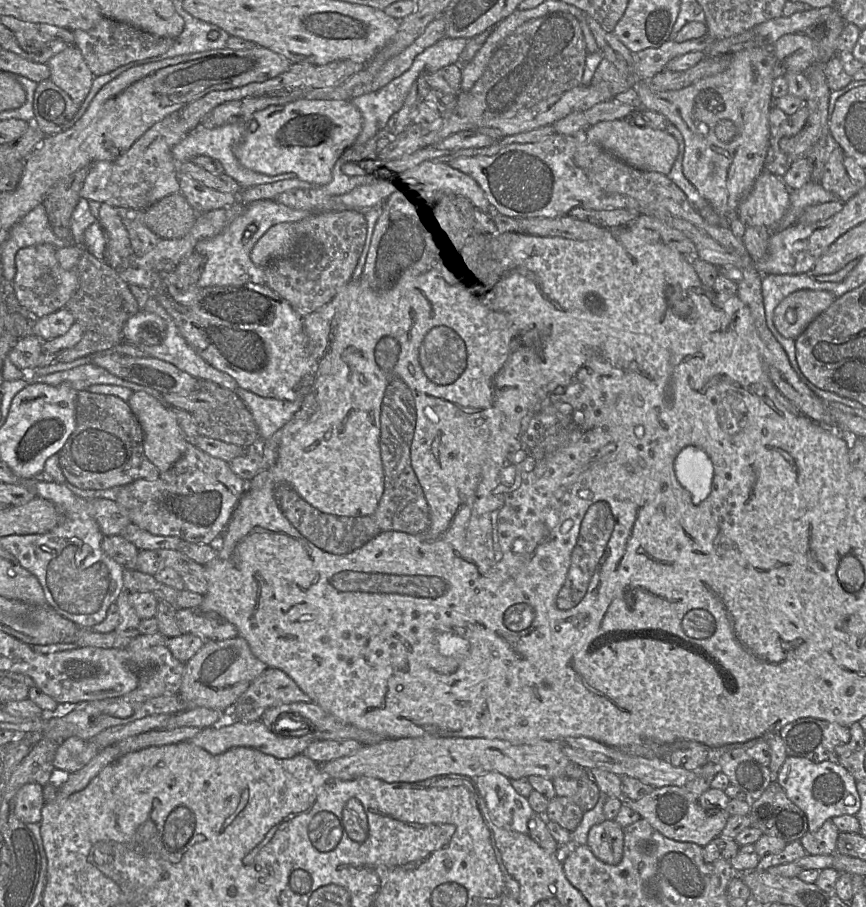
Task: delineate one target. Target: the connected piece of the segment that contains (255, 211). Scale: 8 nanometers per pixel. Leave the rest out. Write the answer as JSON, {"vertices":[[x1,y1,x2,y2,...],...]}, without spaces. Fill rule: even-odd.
{"vertices":[[259,200,247,204,244,212,234,219,220,234,211,239,201,240,196,244,195,252,204,256,206,263,195,285,202,288,238,286,246,283,264,285,264,267,255,265,250,258,254,245,272,226,280,223,295,223,310,215,308,211,293,209,277,203,275,200]]}

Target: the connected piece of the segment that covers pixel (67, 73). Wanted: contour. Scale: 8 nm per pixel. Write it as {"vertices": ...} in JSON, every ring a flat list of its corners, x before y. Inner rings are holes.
{"vertices":[[69,46,50,58,47,66,50,80,81,105,91,89,94,76,80,50,76,46]]}

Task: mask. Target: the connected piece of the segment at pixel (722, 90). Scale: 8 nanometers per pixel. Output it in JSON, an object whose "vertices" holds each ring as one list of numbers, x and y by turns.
{"vertices":[[771,47,744,49,727,55,731,55,731,62,725,71,700,79,684,89,655,91,646,81,634,87,642,108,662,114,681,133,685,145,683,174,719,215,721,225,730,222,730,216,737,214,739,203,765,170,770,137,768,115,773,105,771,90,775,79,775,55]]}

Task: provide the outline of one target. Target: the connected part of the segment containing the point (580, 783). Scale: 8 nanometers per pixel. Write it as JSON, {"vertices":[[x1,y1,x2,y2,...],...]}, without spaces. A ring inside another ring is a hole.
{"vertices":[[589,773,579,779,566,776,552,781,556,795,570,798,583,812,593,809,602,795]]}

